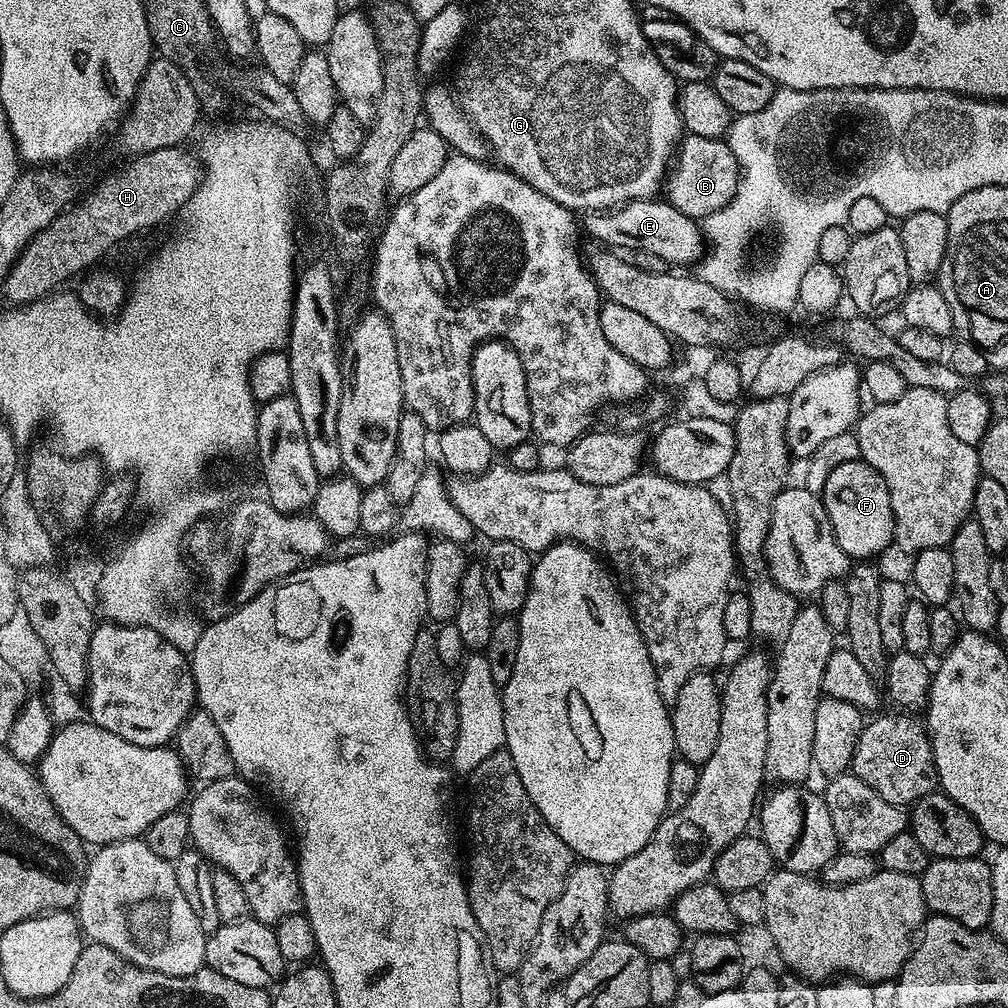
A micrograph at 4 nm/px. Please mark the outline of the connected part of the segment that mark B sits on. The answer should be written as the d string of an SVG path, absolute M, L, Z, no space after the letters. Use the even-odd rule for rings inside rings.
M685 135L678 145L674 163L666 176L666 199L669 204L682 210L682 214L700 222L732 201L739 184L740 164L734 158L728 143L723 139Z

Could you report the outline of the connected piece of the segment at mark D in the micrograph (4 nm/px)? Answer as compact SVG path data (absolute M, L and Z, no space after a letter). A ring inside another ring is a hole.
M900 715L904 716L880 716L865 723L854 750L850 772L876 790L886 802L911 806L937 791L938 781L927 727L911 715Z

